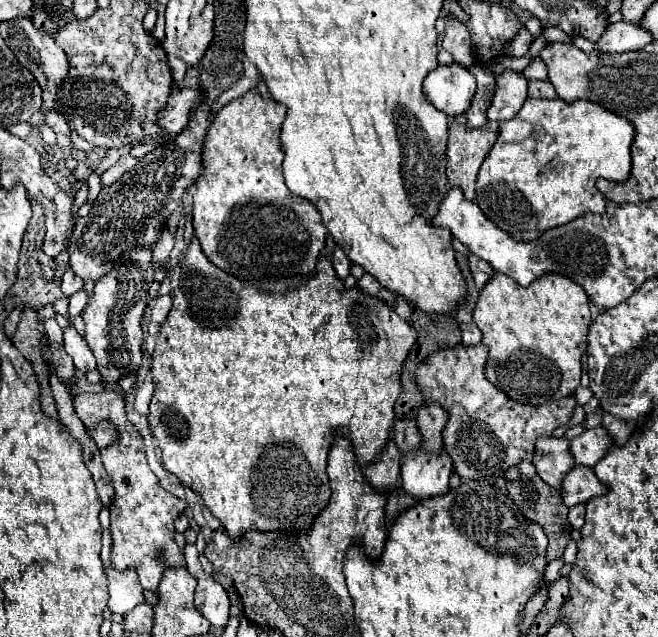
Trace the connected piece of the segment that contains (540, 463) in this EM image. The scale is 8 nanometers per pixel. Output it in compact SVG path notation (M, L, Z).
M539 439L533 465L537 467L537 473L545 483L561 491L565 475L575 467L575 459L569 451L569 439Z

